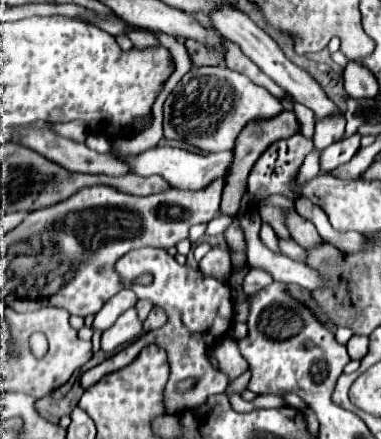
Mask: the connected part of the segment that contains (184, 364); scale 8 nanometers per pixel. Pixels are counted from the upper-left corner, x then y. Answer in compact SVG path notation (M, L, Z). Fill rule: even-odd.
M140 248L128 252L116 262L116 272L128 282L150 274L152 276L150 284L132 284L130 288L138 298L152 300L156 306L162 306L168 314L166 344L158 344L168 352L168 364L170 364L170 378L164 388L166 412L180 414L188 408L202 406L214 394L222 394L228 386L228 376L210 364L206 352L216 342L220 342L222 336L226 336L228 326L234 320L234 296L230 286L218 278L202 274L198 268L180 266L174 260L174 256L158 248ZM190 376L198 378L198 384L192 390L178 394L176 382Z

